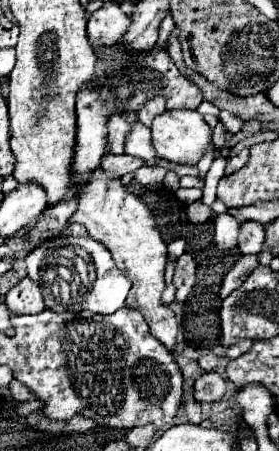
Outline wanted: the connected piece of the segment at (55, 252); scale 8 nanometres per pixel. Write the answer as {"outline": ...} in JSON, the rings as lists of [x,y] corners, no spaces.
{"outline":[[[79,237],[73,245],[59,247],[53,241],[43,243],[25,257],[29,277],[43,289],[45,305],[53,311],[91,311],[111,315],[125,305],[131,281],[115,267],[105,245],[91,237]]]}

